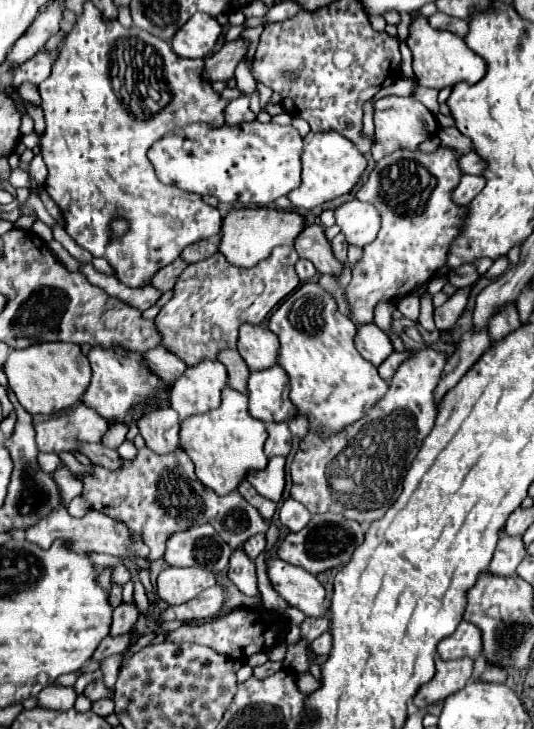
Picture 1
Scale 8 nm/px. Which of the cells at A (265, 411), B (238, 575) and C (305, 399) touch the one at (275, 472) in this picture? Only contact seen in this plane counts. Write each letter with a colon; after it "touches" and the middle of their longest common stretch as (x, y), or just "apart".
A: apart
B: apart
C: apart

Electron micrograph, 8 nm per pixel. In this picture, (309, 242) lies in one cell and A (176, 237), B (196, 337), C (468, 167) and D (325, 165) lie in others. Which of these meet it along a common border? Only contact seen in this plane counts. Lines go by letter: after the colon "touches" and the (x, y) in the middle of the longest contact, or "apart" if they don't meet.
A: apart
B: touches (296, 252)
C: apart
D: apart

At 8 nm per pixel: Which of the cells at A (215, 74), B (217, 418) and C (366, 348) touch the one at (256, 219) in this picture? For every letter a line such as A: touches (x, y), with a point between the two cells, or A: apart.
A: apart
B: apart
C: apart

